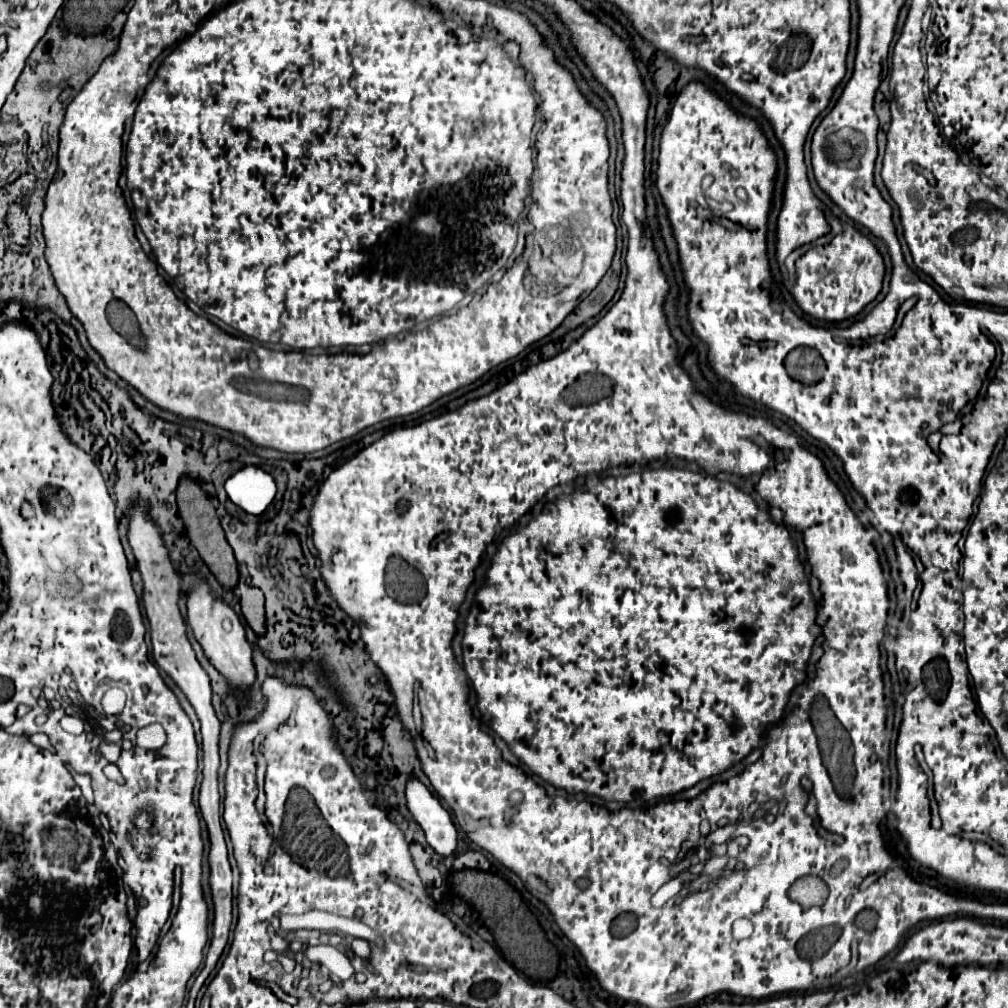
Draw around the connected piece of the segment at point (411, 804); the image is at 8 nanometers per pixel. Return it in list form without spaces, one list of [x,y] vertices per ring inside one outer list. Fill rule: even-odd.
[[[415,778],[407,784],[407,808],[423,828],[427,844],[439,856],[451,858],[457,852],[457,828],[441,802]]]

